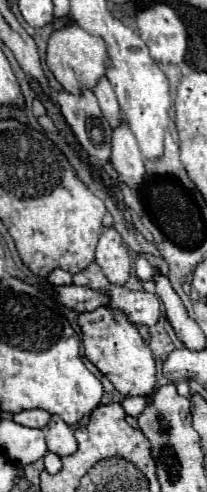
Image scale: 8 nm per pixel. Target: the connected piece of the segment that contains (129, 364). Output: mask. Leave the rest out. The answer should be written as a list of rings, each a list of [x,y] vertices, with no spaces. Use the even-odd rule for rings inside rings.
[[[100,307],[88,313],[78,315],[78,325],[82,329],[82,343],[86,357],[104,373],[118,393],[124,397],[136,397],[142,395],[150,403],[150,395],[156,385],[156,369],[154,369],[154,357],[140,337],[134,323],[126,319],[120,311],[110,311],[108,307]]]

